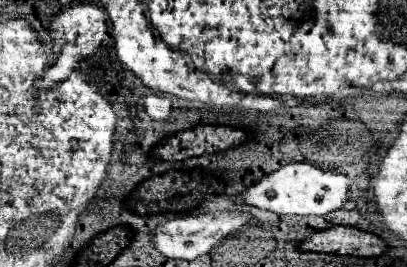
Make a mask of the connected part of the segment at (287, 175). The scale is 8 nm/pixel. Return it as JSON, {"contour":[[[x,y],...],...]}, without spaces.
{"contour":[[[296,162],[288,164],[262,180],[258,180],[254,186],[250,186],[244,192],[244,202],[258,206],[262,210],[272,210],[276,214],[330,214],[340,210],[348,202],[350,192],[350,178],[346,174],[338,174],[332,170],[322,170],[312,164]]]}

